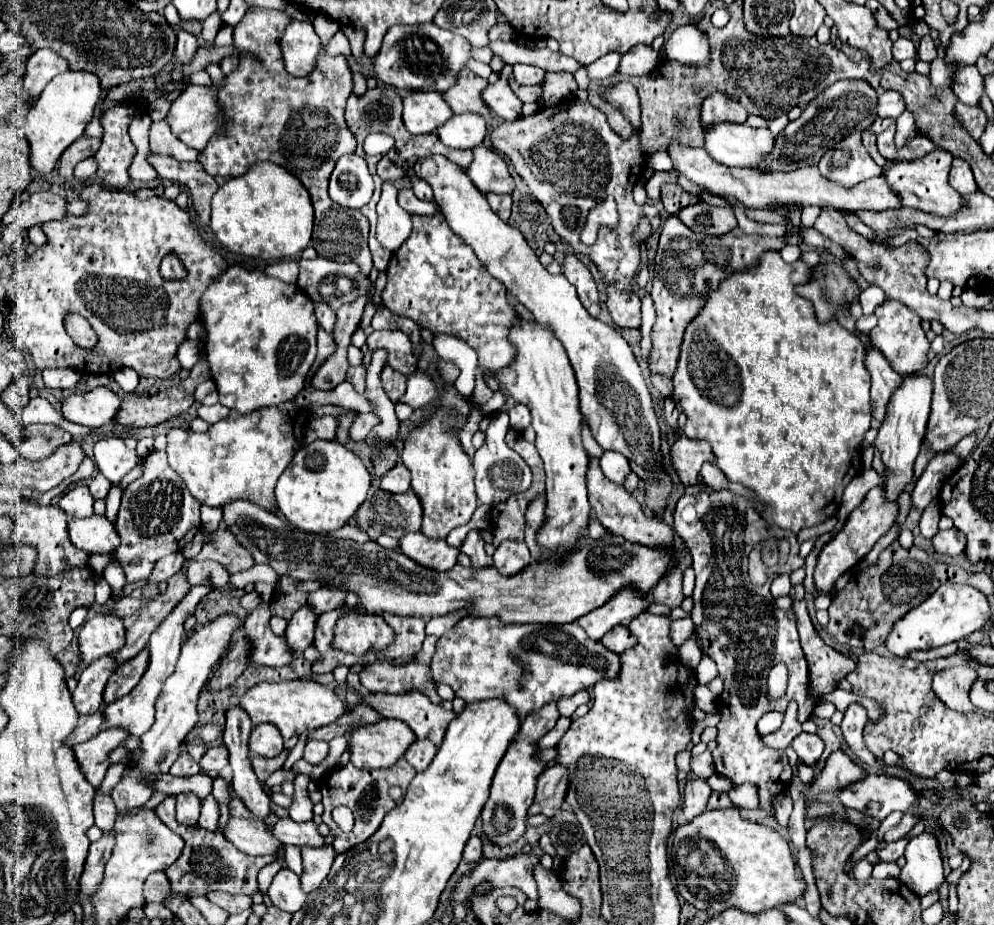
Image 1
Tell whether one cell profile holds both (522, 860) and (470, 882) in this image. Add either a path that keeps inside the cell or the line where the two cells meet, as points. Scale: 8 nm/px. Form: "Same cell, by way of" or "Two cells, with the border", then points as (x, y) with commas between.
Same cell, by way of (492, 874)

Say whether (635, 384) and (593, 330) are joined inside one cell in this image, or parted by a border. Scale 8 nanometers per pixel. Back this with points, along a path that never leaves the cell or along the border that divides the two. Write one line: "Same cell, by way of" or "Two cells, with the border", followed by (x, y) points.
Same cell, by way of (614, 348)

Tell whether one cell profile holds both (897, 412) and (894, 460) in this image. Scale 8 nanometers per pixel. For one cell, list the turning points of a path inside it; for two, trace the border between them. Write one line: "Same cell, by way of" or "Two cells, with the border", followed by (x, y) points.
Same cell, by way of (891, 436), (894, 454)

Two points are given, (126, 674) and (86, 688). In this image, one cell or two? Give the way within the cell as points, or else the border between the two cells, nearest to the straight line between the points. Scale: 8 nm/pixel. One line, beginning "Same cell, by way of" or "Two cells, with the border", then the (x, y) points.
Two cells, with the border (104, 706), (103, 695), (107, 681), (109, 681), (111, 675), (115, 673), (117, 667), (119, 667), (119, 664)

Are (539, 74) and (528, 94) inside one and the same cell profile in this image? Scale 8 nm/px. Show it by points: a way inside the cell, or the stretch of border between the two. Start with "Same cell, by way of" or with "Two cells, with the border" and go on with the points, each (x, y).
Two cells, with the border (512, 76), (514, 77), (514, 80), (521, 85), (531, 86), (542, 84)

